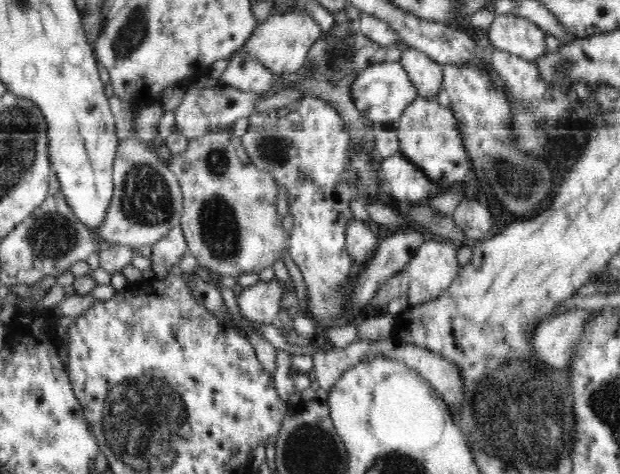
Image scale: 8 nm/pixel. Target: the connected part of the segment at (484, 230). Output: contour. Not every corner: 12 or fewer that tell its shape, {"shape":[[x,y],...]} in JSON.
{"shape":[[476,198],[452,215],[463,236],[495,235],[493,215]]}

